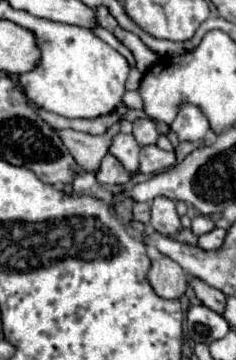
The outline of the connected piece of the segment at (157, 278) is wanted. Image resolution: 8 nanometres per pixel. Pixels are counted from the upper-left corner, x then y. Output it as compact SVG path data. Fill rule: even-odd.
M163 257L159 261L153 261L147 279L155 293L163 299L179 299L187 289L187 273L177 265L173 259Z

